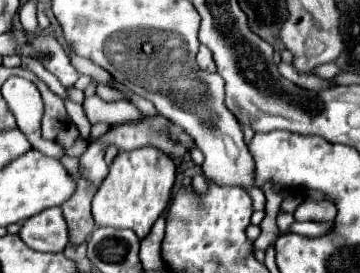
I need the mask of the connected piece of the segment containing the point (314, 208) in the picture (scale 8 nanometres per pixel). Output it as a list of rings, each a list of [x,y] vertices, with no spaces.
[[[304,198],[294,212],[297,221],[331,221],[335,218],[337,209],[335,205],[328,201],[313,201]]]

